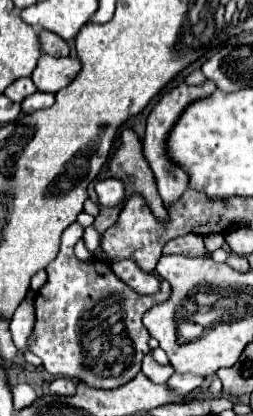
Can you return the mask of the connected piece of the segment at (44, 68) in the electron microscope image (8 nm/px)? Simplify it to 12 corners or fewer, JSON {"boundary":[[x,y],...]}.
{"boundary":[[42,54],[32,80],[42,92],[58,92],[78,76],[78,58]]}

